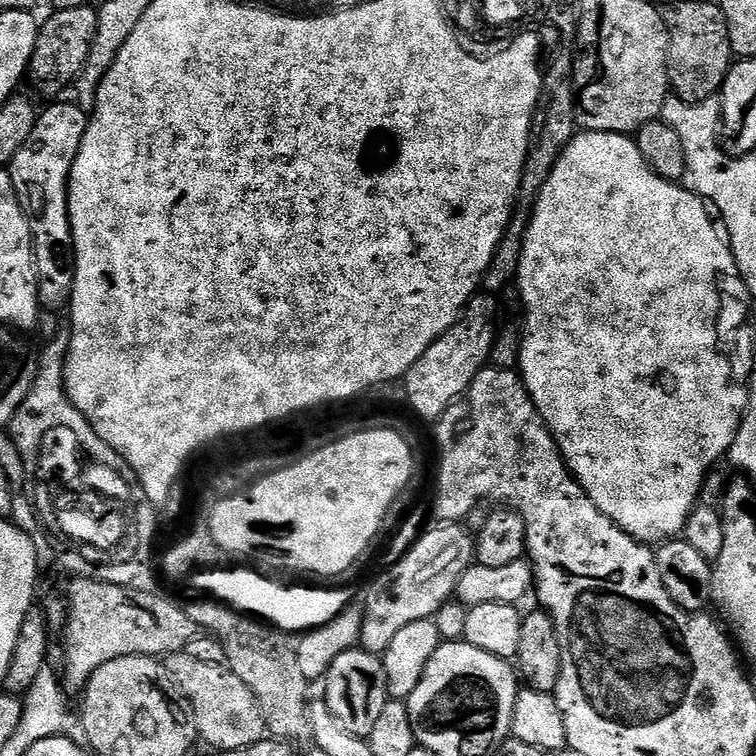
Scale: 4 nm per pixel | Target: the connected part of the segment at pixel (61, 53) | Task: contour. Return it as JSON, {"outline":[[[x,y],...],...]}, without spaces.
{"outline":[[[78,6],[77,8],[71,8],[70,10],[56,10],[51,13],[53,16],[49,18],[48,21],[41,23],[39,25],[37,34],[36,34],[36,48],[32,52],[32,63],[30,65],[30,80],[32,76],[32,80],[36,83],[36,88],[41,92],[44,96],[52,96],[48,98],[54,98],[54,96],[61,92],[72,80],[73,82],[79,77],[80,71],[84,69],[86,66],[86,62],[88,61],[88,55],[90,54],[90,50],[92,49],[92,43],[94,42],[94,34],[96,33],[96,27],[98,26],[98,12],[95,7],[92,6]]]}

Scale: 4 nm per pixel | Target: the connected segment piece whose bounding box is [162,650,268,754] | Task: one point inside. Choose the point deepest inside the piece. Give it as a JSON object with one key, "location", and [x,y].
{"location":[227,716]}

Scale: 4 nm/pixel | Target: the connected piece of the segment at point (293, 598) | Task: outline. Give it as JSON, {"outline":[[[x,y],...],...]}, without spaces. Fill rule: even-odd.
{"outline":[[[236,568],[233,572],[220,571],[201,570],[191,577],[190,583],[200,591],[197,593],[211,594],[217,601],[251,614],[288,634],[303,634],[320,628],[350,603],[350,597],[344,588],[287,588],[284,584],[275,584],[274,581],[267,580],[256,572],[247,572],[244,568]]]}

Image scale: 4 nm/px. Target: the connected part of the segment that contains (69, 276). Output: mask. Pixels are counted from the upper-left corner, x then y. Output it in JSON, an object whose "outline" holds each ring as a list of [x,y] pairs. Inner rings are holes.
{"outline":[[[58,102],[49,103],[52,105],[37,115],[30,138],[22,142],[18,154],[14,154],[12,163],[7,165],[16,197],[20,199],[20,209],[28,215],[32,258],[36,265],[36,294],[44,310],[67,309],[72,299],[76,251],[68,217],[68,179],[90,119],[79,103],[54,103]]]}

